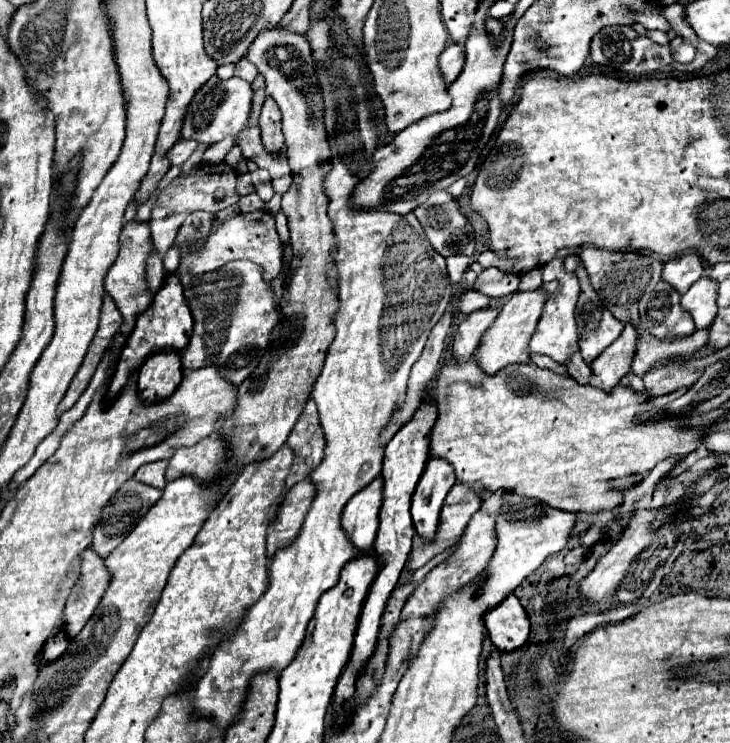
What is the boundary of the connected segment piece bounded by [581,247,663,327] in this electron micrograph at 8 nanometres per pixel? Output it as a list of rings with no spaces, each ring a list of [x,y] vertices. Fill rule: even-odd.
[[[587,247],[581,253],[581,261],[583,261],[585,269],[589,271],[589,279],[595,287],[595,291],[599,293],[599,297],[603,299],[607,309],[613,311],[615,319],[619,319],[621,323],[631,321],[637,327],[639,325],[637,303],[645,291],[653,291],[655,285],[659,283],[663,263],[657,259],[639,255],[639,253],[613,253],[613,251],[595,249],[595,247]]]

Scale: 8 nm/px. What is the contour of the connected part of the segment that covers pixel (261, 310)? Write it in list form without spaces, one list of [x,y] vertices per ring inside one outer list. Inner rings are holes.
[[[231,261],[217,271],[195,275],[185,285],[185,299],[191,307],[195,327],[189,345],[181,353],[183,369],[213,365],[225,381],[235,387],[241,385],[257,367],[257,357],[267,351],[271,329],[279,321],[279,313],[273,307],[273,289],[261,279],[259,265]]]

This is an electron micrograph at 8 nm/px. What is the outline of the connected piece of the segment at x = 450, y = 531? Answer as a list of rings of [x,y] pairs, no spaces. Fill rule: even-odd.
[[[455,483],[449,495],[445,497],[445,503],[439,515],[439,529],[435,537],[431,540],[424,540],[418,534],[414,535],[407,569],[413,573],[421,569],[425,563],[429,563],[431,557],[453,547],[457,539],[461,537],[461,533],[465,531],[471,515],[479,507],[481,507],[481,497],[473,489],[461,483]]]

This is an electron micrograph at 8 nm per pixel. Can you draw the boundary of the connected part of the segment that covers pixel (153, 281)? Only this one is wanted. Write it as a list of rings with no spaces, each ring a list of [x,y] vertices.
[[[153,253],[149,257],[149,267],[147,267],[147,281],[149,281],[149,287],[153,293],[159,291],[159,287],[163,285],[163,279],[165,279],[165,269],[163,269],[163,261],[157,253]]]

